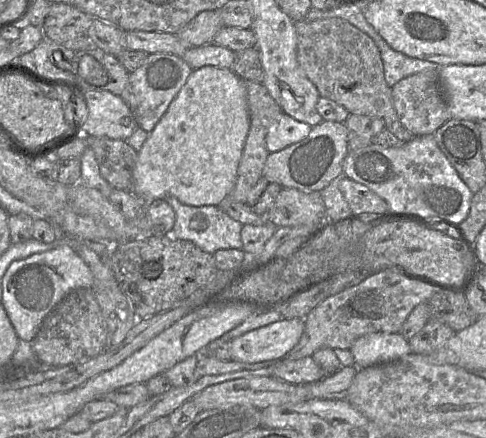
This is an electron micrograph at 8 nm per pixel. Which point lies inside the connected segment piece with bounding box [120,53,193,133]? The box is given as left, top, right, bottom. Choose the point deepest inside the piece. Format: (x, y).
(151, 88)

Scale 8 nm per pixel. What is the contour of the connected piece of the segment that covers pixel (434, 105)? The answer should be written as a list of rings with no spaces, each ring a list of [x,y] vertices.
[[[427,69],[397,82],[392,88],[392,99],[399,120],[414,136],[433,134],[451,119],[451,113],[439,82],[439,69]]]

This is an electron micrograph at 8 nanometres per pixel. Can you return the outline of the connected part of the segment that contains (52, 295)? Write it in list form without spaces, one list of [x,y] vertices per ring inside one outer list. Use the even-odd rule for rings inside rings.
[[[68,245],[11,262],[2,281],[1,303],[19,339],[32,342],[43,320],[68,293],[91,288],[93,275],[82,258]]]

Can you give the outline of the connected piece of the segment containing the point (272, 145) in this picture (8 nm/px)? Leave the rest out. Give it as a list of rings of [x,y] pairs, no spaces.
[[[287,114],[274,123],[266,136],[266,147],[270,153],[280,151],[306,138],[312,127],[299,122]]]

